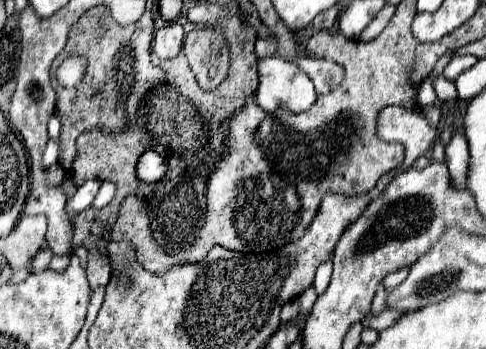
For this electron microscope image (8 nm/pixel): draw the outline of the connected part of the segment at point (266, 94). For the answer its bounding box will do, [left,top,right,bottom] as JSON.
[257,55,315,113]

